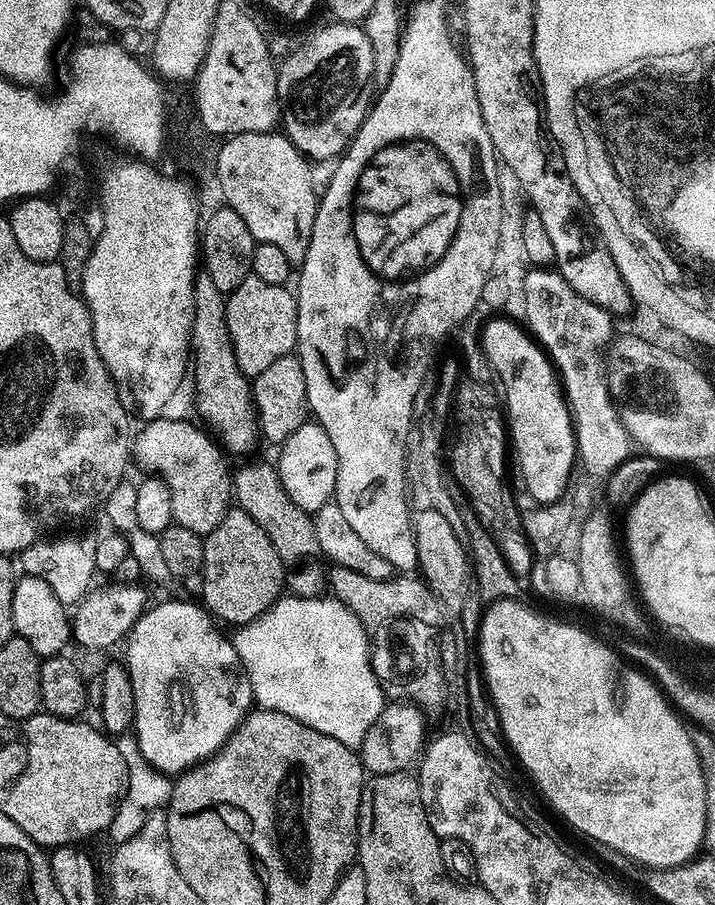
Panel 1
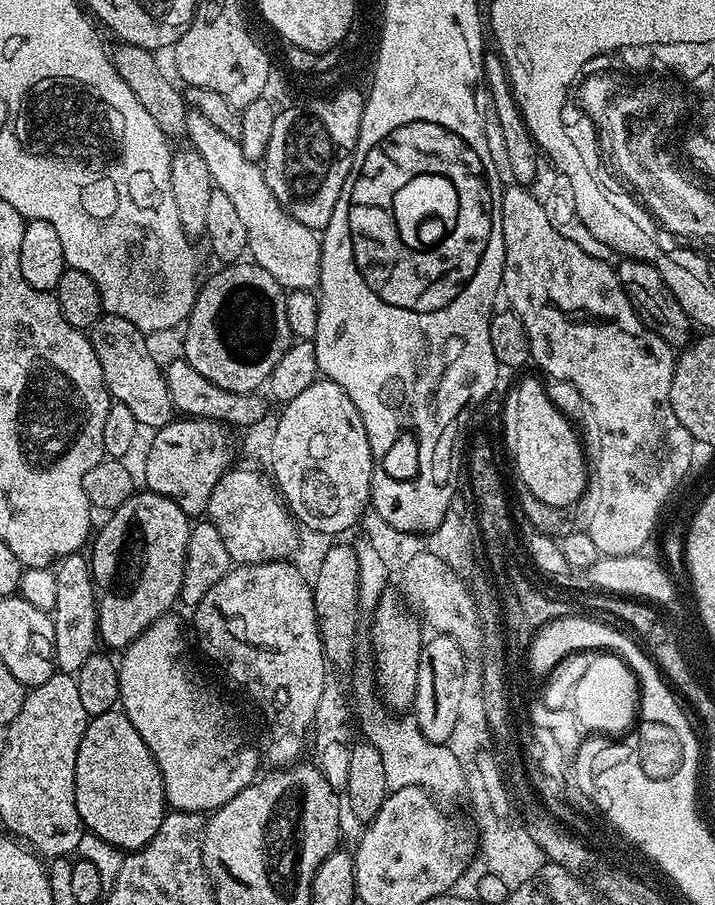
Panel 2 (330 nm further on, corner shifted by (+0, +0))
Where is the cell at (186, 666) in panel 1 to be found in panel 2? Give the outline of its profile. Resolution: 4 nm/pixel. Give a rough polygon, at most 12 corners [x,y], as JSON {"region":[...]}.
{"region":[[176,614],[118,660],[119,707],[175,811],[257,779],[235,714],[196,688]]}

